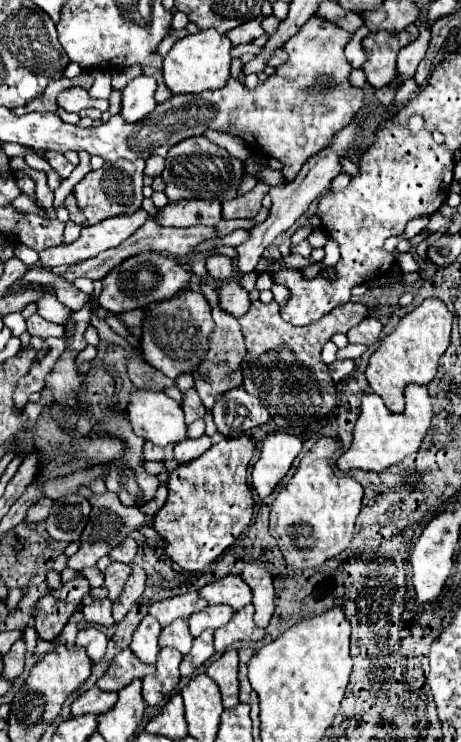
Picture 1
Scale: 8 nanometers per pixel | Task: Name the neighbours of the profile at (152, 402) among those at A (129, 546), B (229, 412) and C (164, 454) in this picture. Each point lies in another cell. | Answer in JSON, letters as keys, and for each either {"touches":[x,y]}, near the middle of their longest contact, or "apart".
{"A":"apart","B":"apart","C":{"touches":[158,445]}}

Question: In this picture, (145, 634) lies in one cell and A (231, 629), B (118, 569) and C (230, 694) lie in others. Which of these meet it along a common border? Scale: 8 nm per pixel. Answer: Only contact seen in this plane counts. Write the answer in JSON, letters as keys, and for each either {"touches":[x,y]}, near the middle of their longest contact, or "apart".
{"A":"apart","B":"apart","C":"apart"}

